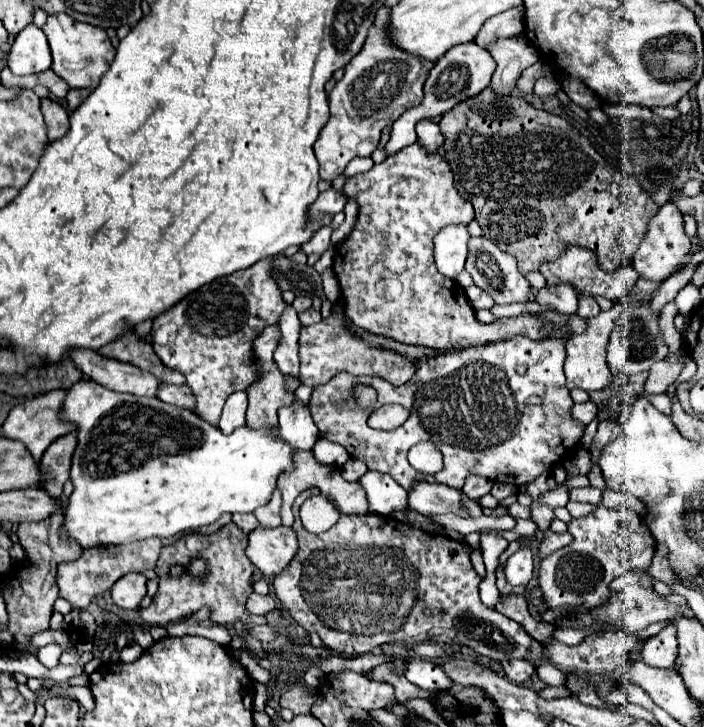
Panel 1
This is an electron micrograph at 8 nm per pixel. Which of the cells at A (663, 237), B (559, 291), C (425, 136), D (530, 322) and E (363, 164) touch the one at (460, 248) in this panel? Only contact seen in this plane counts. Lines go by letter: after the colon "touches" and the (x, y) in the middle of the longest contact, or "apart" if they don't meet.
A: apart
B: apart
C: apart
D: touches (433, 253)
E: apart

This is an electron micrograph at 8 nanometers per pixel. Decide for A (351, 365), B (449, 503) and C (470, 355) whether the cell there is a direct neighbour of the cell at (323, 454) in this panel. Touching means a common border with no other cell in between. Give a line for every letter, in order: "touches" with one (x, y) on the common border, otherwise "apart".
A: apart
B: apart
C: touches (338, 443)

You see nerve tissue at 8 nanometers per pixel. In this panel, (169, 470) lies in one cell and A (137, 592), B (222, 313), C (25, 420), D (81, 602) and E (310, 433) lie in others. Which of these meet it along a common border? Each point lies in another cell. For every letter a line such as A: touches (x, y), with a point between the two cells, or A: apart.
A: apart
B: touches (204, 419)
C: touches (60, 412)
D: touches (124, 543)
E: touches (285, 439)

